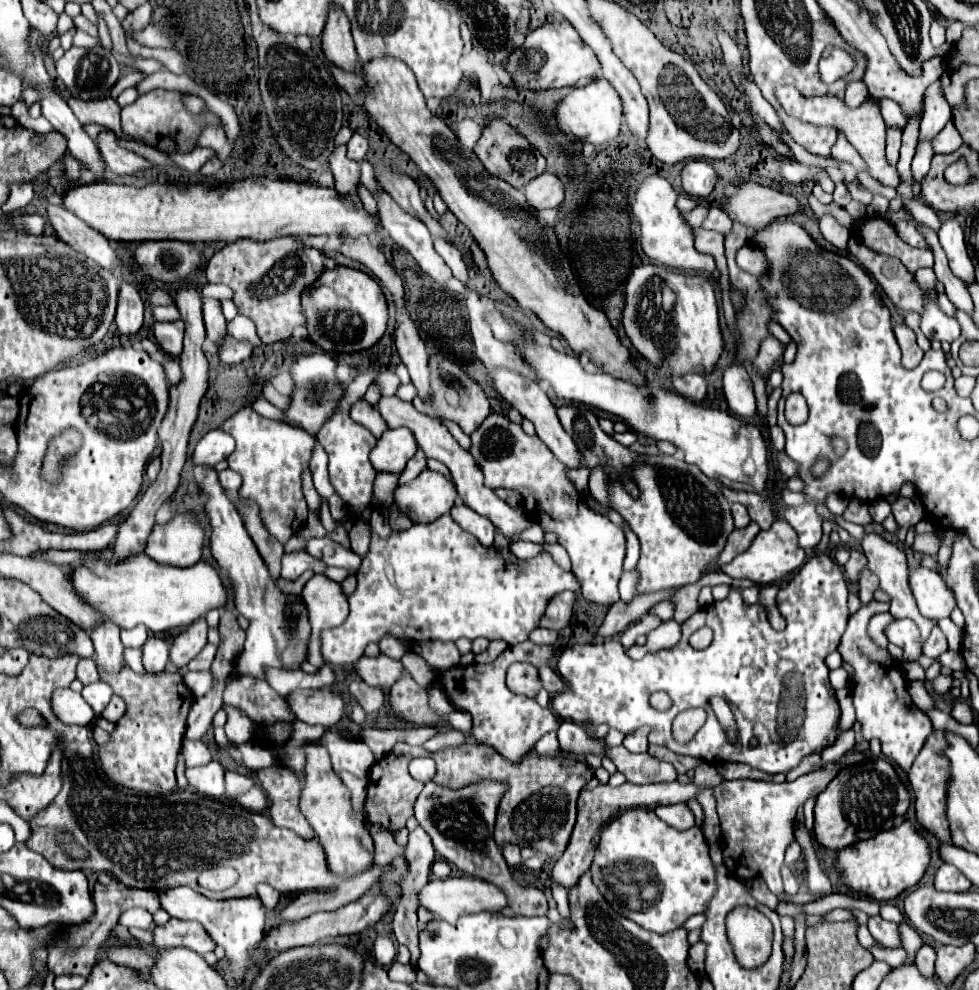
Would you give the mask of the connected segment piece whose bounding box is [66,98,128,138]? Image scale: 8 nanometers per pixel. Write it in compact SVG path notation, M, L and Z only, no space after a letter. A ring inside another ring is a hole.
M68 98L66 102L83 125L102 124L108 126L116 136L128 138L120 130L120 106L112 98Z

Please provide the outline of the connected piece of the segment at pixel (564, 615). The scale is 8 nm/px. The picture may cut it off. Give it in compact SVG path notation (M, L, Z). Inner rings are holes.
M560 592L546 608L546 614L540 620L542 628L552 628L552 630L562 630L564 626L568 626L570 618L572 618L572 608L576 602L576 594L574 592Z

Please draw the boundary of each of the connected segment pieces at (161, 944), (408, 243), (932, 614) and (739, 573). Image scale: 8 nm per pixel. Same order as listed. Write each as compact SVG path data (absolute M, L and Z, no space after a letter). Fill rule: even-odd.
M172 918L166 926L154 930L154 948L170 948L170 946L186 946L204 956L206 952L214 952L216 942L202 928L202 924Z
M386 192L378 198L378 208L382 226L390 234L390 238L400 248L408 250L426 274L430 274L436 282L446 284L452 278L452 270L436 254L432 236L426 226L420 220L414 220L410 214L402 212L402 208Z
M918 568L910 572L910 588L918 602L920 614L934 622L938 622L940 618L948 618L950 612L956 608L954 592L934 570Z
M776 520L770 530L760 530L758 536L752 540L750 548L736 556L732 562L722 566L722 572L726 572L732 578L746 578L756 584L774 584L776 580L782 580L792 570L798 570L806 562L804 548L798 546L798 534L794 528L790 528L788 522Z

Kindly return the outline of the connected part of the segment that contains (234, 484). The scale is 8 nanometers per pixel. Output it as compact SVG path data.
M226 468L224 472L220 472L218 476L220 476L220 484L228 492L237 492L242 484L242 478L238 478L238 474L234 470L230 470L230 468Z

